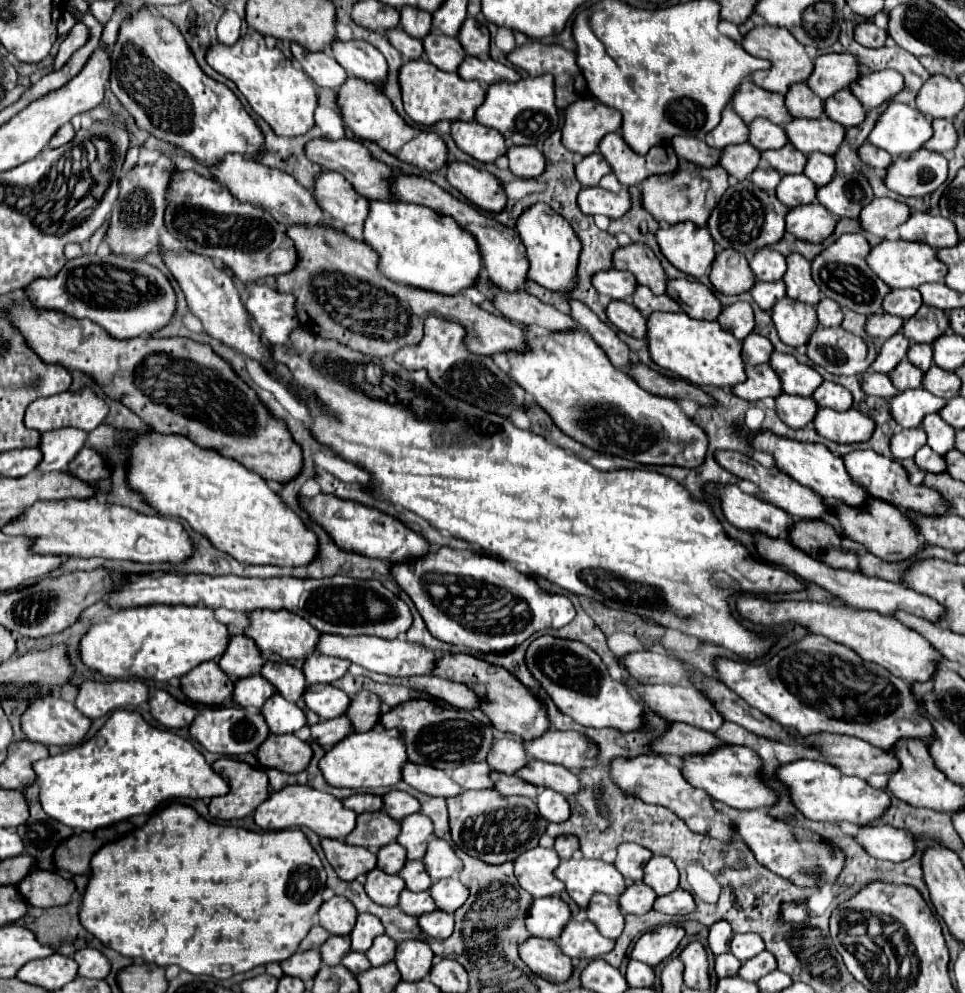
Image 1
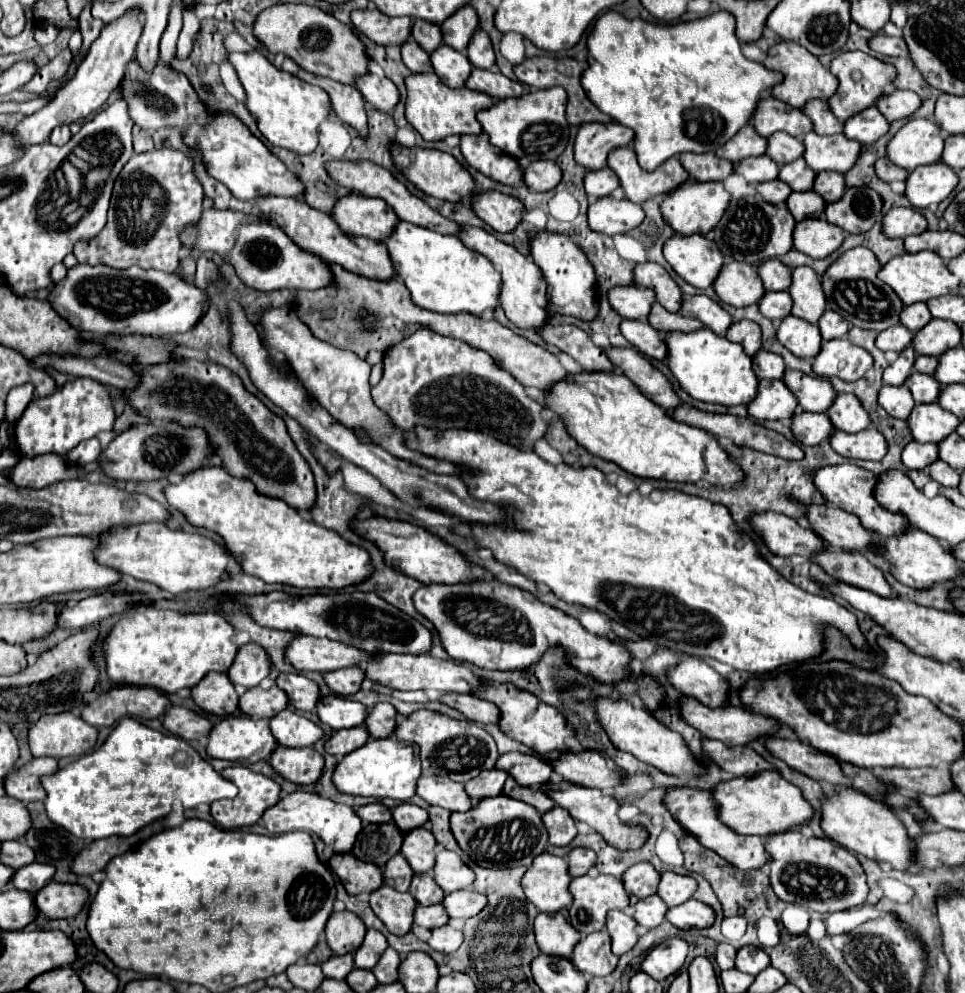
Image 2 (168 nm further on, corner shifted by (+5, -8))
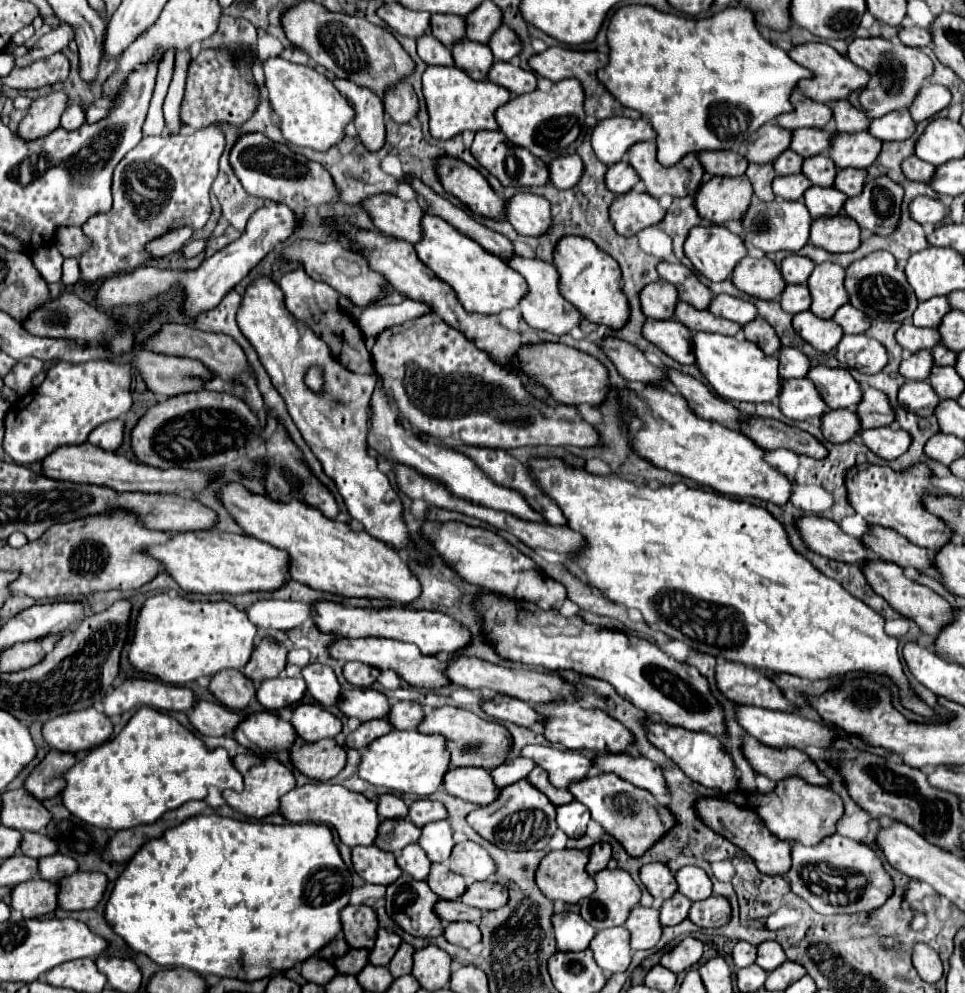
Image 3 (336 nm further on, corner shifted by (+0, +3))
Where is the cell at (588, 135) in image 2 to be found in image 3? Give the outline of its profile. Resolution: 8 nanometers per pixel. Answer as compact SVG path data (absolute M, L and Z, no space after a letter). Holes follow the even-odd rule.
M606 118L592 132L592 148L606 166L624 158L630 146L638 142L654 142L656 132L646 120Z

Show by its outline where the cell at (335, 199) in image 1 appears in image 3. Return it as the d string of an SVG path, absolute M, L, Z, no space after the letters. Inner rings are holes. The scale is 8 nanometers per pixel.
M382 194L382 196L372 196L362 204L366 212L372 216L376 228L382 230L386 236L394 236L410 244L422 240L424 210L416 198L404 202L394 194Z

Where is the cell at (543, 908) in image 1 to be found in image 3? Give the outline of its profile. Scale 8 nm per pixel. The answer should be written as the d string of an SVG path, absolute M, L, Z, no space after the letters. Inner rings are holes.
M560 912L554 914L552 926L556 932L558 950L562 952L578 952L590 946L590 940L596 936L596 930L582 920L580 914L574 912Z

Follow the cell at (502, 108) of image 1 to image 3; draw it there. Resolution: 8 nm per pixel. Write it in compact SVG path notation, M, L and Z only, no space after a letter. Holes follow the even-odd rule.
M568 78L554 84L550 92L534 90L530 94L514 96L510 102L498 108L496 120L500 130L514 146L526 148L534 156L546 158L546 162L558 156L570 156L580 148L588 134L584 114L584 88L576 78Z

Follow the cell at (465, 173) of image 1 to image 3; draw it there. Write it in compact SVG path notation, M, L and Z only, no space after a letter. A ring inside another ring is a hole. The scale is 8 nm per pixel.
M518 192L512 200L508 200L506 218L522 236L544 236L554 224L550 202L530 192Z

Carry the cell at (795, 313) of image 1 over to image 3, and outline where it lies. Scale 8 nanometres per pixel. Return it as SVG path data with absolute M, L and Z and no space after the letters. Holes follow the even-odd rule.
M800 312L794 316L794 330L816 350L830 352L836 348L842 338L842 328L834 320L824 320L814 316L812 312Z

